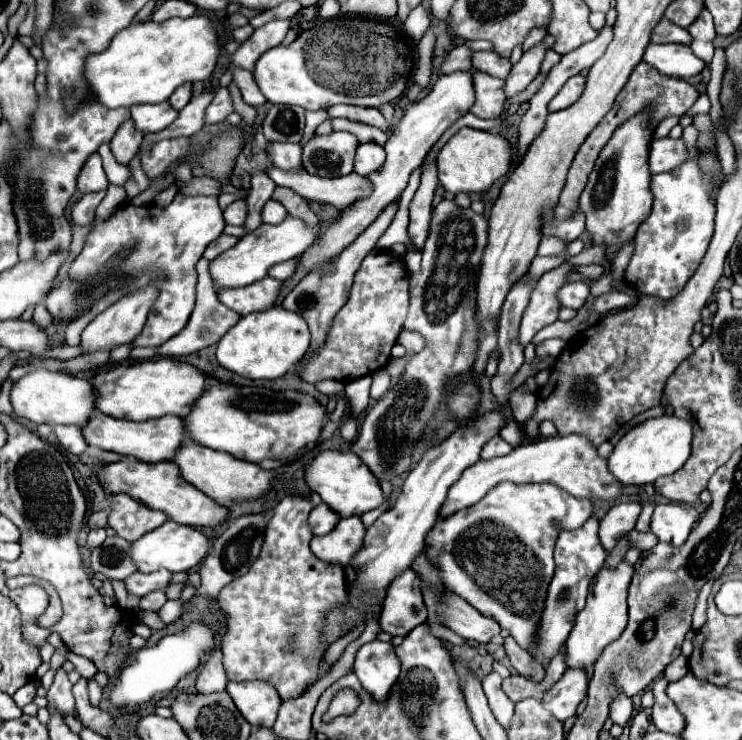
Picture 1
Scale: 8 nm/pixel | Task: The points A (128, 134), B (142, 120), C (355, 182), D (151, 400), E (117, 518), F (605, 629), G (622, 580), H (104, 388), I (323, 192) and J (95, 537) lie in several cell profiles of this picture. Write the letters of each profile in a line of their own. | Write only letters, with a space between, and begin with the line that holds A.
A
B
C I
D H
E
F G
J

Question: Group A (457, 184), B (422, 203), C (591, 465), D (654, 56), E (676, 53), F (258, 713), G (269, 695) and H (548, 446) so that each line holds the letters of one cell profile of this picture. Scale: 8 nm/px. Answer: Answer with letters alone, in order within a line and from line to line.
A
B
C H
D E
F G

